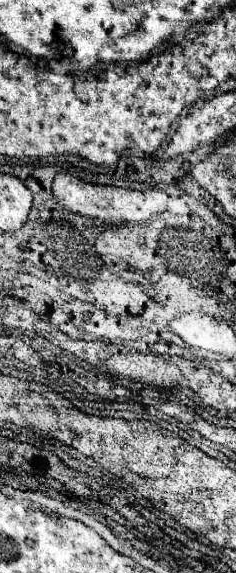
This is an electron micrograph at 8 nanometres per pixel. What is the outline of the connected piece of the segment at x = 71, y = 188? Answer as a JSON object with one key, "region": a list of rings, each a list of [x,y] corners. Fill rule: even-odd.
{"region":[[[58,173],[54,183],[52,183],[52,193],[58,201],[60,207],[64,207],[70,213],[78,213],[90,219],[98,221],[132,221],[132,223],[146,223],[154,215],[166,211],[168,195],[164,191],[130,191],[130,189],[120,189],[120,187],[100,187],[100,185],[90,185],[84,183],[70,173]]]}

